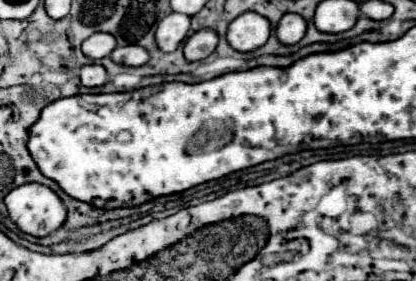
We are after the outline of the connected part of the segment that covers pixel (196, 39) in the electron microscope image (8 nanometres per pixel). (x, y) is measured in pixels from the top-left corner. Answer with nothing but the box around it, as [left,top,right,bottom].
[183,29,219,61]

